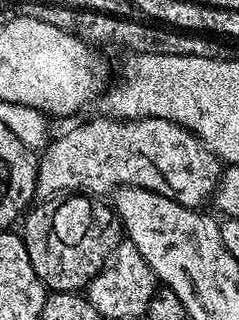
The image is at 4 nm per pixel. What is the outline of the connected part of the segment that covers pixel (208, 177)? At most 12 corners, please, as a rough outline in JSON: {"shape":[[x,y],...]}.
{"shape":[[99,118],[37,160],[37,200],[141,187],[200,209],[222,161],[169,119]]}

